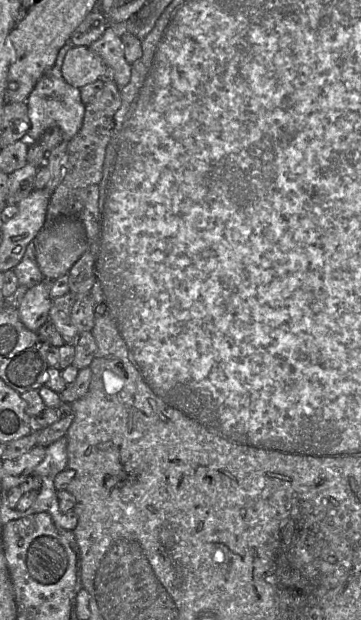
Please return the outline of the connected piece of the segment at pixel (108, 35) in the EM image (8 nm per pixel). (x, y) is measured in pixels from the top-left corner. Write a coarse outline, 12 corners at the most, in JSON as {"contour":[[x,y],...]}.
{"contour":[[109,25],[89,48],[114,71],[121,91],[132,66],[125,59],[122,38]]}

